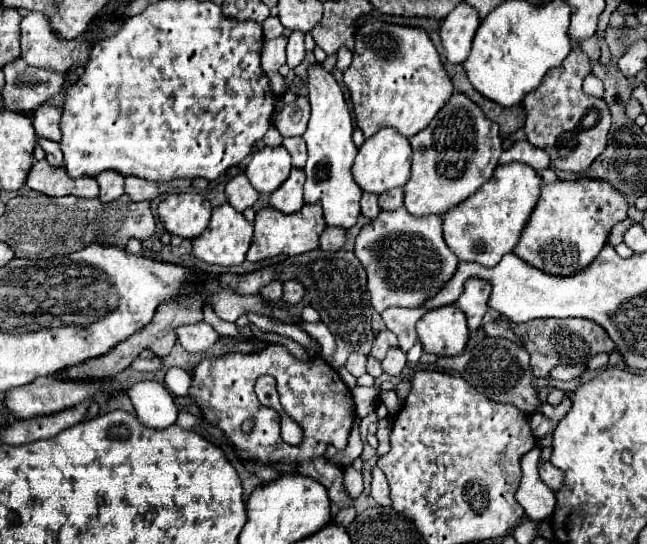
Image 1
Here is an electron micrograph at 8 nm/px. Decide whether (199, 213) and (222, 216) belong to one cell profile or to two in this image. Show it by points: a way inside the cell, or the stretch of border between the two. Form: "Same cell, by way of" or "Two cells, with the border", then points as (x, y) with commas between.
Two cells, with the border (191, 241), (194, 238), (196, 238), (196, 236), (202, 234), (202, 232), (204, 232), (204, 230), (206, 230), (206, 228), (208, 227), (213, 208)

